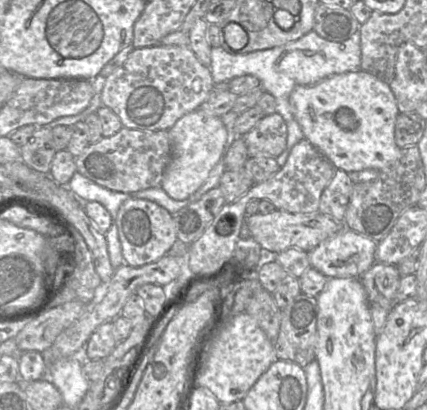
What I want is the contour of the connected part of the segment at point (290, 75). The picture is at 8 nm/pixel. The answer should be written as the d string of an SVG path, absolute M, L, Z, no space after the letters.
M311 30L296 41L243 55L231 55L222 47L211 49L210 71L214 84L228 83L236 77L252 75L259 79L261 88L275 98L275 113L282 116L287 126L286 148L276 158L279 169L287 161L292 147L305 139L290 104L290 94L293 89L297 85L310 86L317 84L321 80L335 74L361 70L361 39L359 32L355 32L345 41L333 42L322 38L315 31Z

